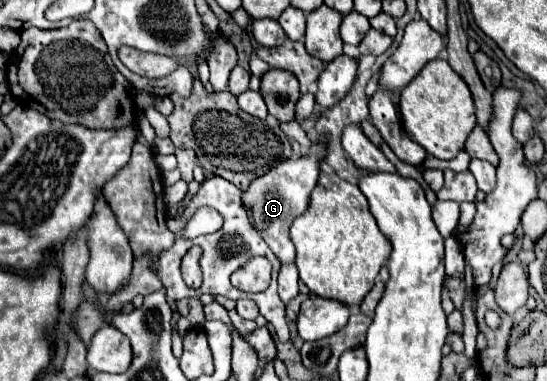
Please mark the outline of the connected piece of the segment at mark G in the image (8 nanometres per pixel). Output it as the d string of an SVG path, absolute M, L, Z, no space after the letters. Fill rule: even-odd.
M315 142L309 150L309 156L305 154L303 158L297 158L297 160L289 158L289 160L279 162L271 172L257 178L249 186L249 190L243 192L243 202L251 214L253 226L263 234L263 240L269 242L269 248L277 254L277 258L283 264L295 262L293 242L289 240L289 226L309 206L309 198L311 198L311 192L313 192L313 188L317 184L317 176L319 176L319 160L323 156L325 156L323 142Z

